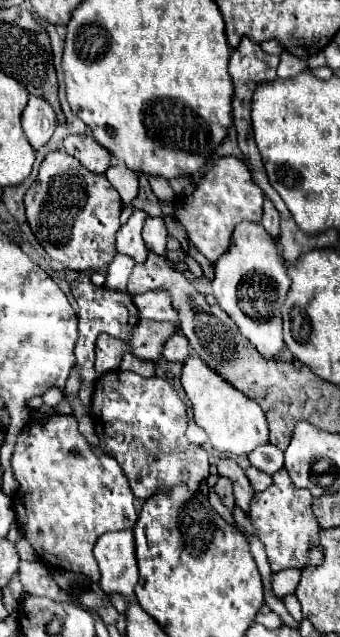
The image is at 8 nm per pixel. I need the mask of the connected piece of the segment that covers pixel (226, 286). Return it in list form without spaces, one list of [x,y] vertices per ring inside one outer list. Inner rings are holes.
[[[240,222],[234,228],[232,244],[214,264],[212,280],[218,306],[232,318],[240,334],[266,360],[276,360],[286,346],[282,338],[282,304],[290,290],[286,266],[278,254],[278,244],[260,222]]]

